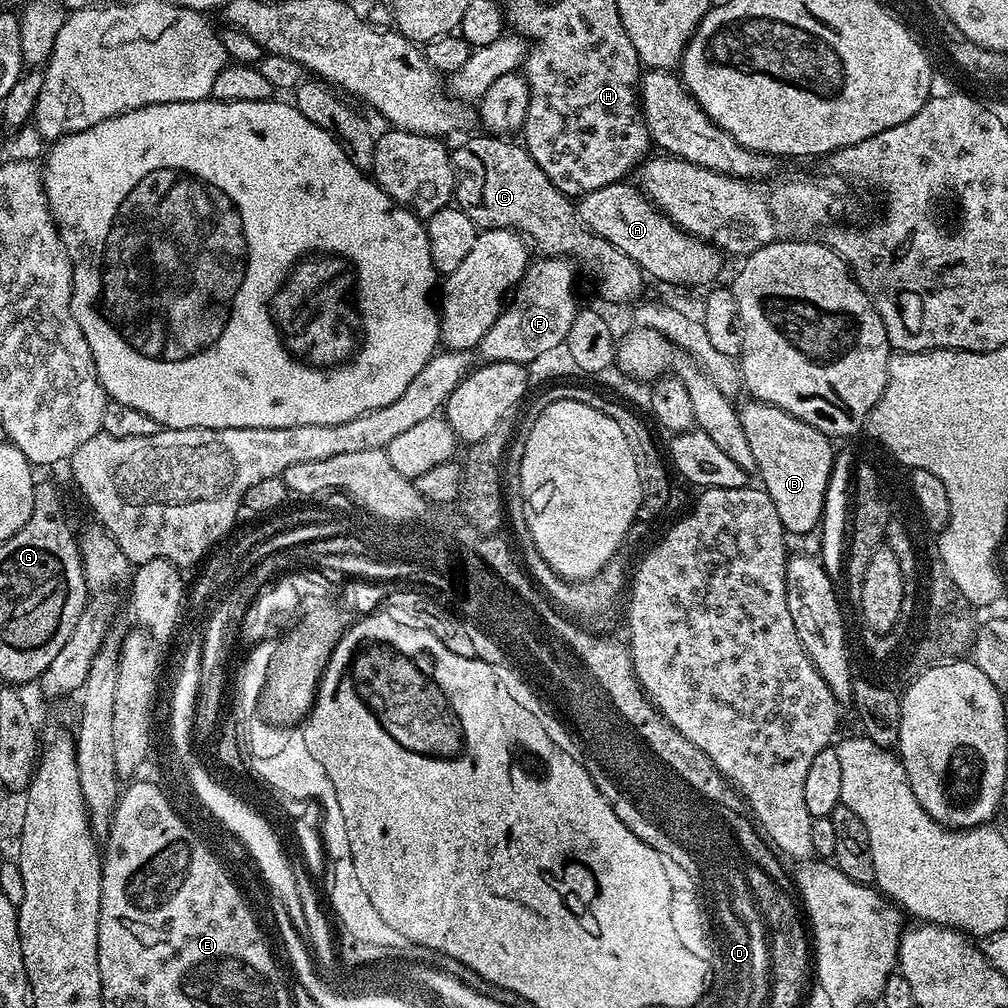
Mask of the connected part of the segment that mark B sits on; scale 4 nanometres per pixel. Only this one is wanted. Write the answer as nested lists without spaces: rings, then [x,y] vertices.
[[[749,399],[747,403],[741,403],[738,408],[742,430],[746,430],[750,454],[754,454],[755,471],[760,472],[759,483],[770,502],[774,502],[785,533],[796,536],[817,531],[821,527],[827,483],[830,482],[833,441],[786,410],[763,404],[761,400]]]

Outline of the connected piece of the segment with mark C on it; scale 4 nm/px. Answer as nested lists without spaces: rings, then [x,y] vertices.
[[[491,134],[479,135],[472,136],[465,144],[451,149],[451,162],[455,176],[455,207],[461,208],[475,222],[477,229],[510,228],[514,232],[519,232],[525,241],[530,242],[535,251],[537,248],[540,251],[537,253],[541,257],[571,258],[581,269],[584,267],[596,279],[596,288],[606,303],[629,303],[628,305],[631,305],[633,302],[639,301],[643,297],[640,295],[644,292],[646,273],[643,268],[638,266],[638,262],[634,262],[634,258],[622,254],[622,250],[618,250],[618,246],[606,242],[606,238],[595,236],[581,224],[580,219],[576,216],[576,207],[573,201],[548,181],[546,174],[542,174],[538,162],[534,162],[534,158],[523,143],[512,138],[501,138]]]

